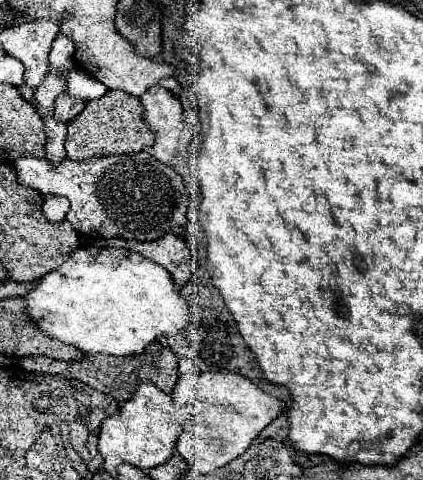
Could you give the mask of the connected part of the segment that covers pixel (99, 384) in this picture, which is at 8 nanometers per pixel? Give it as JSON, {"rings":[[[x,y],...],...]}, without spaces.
{"rings":[[[158,341],[150,343],[142,355],[130,355],[130,357],[114,357],[114,355],[86,355],[80,361],[54,361],[48,357],[24,357],[18,361],[18,365],[26,371],[34,373],[50,373],[50,375],[62,375],[62,377],[74,377],[78,381],[84,381],[86,385],[94,387],[96,391],[102,391],[110,397],[120,401],[130,401],[134,395],[134,387],[138,383],[150,383],[150,387],[160,387],[160,391],[170,393],[178,381],[178,357],[170,351],[170,347],[162,347]]]}

